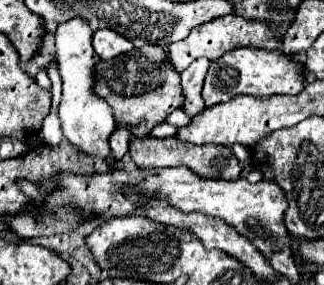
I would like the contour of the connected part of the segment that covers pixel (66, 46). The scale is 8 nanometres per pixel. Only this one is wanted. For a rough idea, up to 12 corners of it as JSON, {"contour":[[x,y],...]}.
{"contour":[[84,19],[56,29],[58,117],[84,155],[110,155],[112,109],[96,97],[100,59]]}

